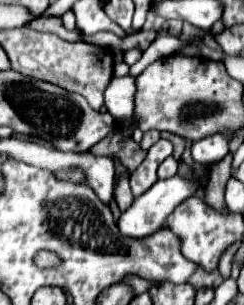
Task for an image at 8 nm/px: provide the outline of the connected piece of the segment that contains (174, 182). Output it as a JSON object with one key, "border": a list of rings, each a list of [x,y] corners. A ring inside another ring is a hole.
{"border":[[[181,175],[157,181],[147,193],[137,197],[133,205],[119,217],[117,225],[125,237],[149,237],[157,233],[171,209],[189,199],[195,191],[195,183]]]}

